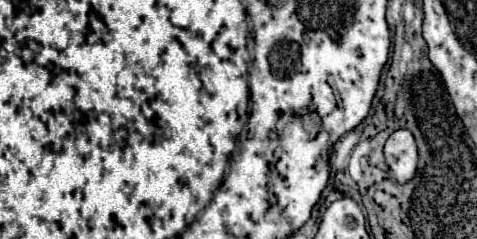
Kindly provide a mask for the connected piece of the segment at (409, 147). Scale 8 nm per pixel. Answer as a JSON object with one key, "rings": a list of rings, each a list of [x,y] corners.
{"rings":[[[397,129],[385,143],[385,161],[397,183],[407,183],[417,171],[417,145],[407,129]]]}

